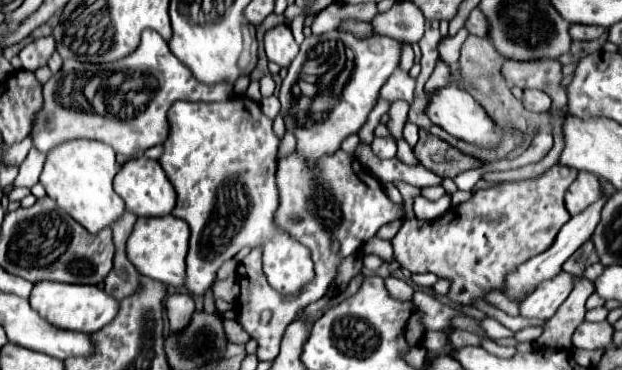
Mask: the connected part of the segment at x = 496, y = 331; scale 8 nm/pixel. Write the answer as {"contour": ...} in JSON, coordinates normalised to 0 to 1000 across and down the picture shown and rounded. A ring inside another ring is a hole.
{"contour":[[[781,862],[775,868],[775,884],[785,895],[785,905],[791,916],[814,916],[814,911],[823,911],[826,900],[820,889],[810,889],[810,878],[804,878],[797,862]],[[810,889],[810,895],[807,895]]]}

